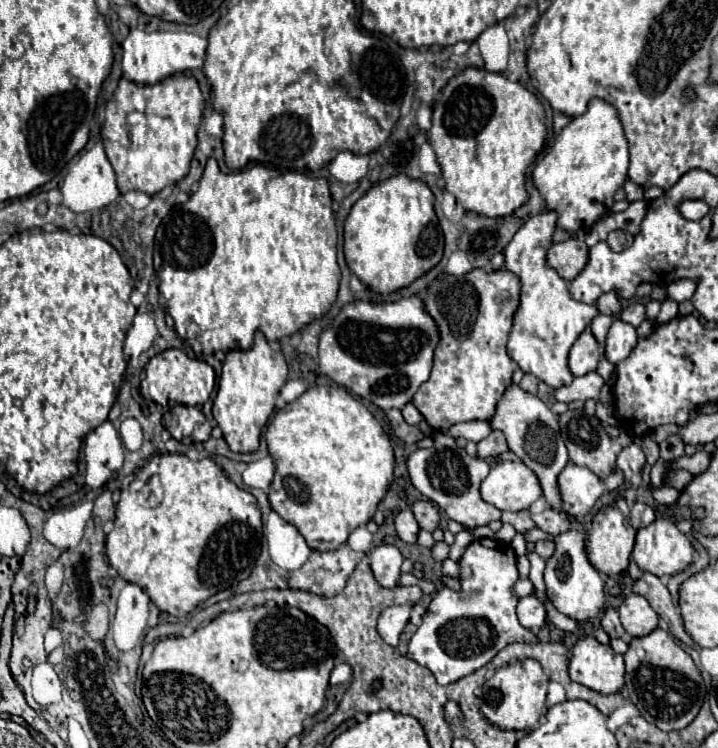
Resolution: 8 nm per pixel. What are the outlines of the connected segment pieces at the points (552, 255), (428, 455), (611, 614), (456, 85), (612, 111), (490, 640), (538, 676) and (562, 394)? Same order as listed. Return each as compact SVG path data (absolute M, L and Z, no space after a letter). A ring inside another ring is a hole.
M577 237L555 243L547 255L547 263L553 269L557 269L557 273L565 281L575 279L587 265L587 261L589 261L589 247L583 241L579 241Z
M439 435L431 449L417 449L407 457L407 471L413 487L427 499L437 503L449 519L461 523L463 527L481 527L493 519L501 517L501 511L485 503L479 495L481 481L489 475L489 463L479 457L467 455L465 449L457 447L455 439Z
M605 609L603 617L601 617L601 627L609 633L609 637L623 637L625 629L619 621L619 613L615 609Z
M467 67L449 79L433 105L433 127L429 129L429 143L435 149L437 161L441 165L445 189L455 195L463 209L479 215L505 217L529 201L529 193L525 189L527 171L537 153L543 149L545 137L545 109L537 95L521 83L509 81L501 73Z
M591 99L583 115L573 117L555 137L547 155L533 169L533 183L543 193L547 207L559 211L559 227L577 233L589 229L609 213L613 195L623 187L629 167L629 149L617 109L603 99Z
M475 539L459 559L457 579L461 581L461 591L439 589L433 595L429 609L423 615L423 623L409 641L407 657L427 667L439 685L449 685L471 675L513 641L537 641L535 633L525 629L515 615L517 597L511 593L513 583L519 579L515 561L517 555L509 543L497 539Z
M521 659L513 665L499 667L491 679L485 681L481 687L481 713L497 727L505 729L533 729L537 727L541 715L545 713L545 697L547 697L547 683L549 677L541 669L539 661L535 659Z
M591 371L583 377L575 377L571 385L559 387L555 391L555 399L563 401L563 403L571 403L571 401L599 401L599 391L603 387L603 377L597 371Z

